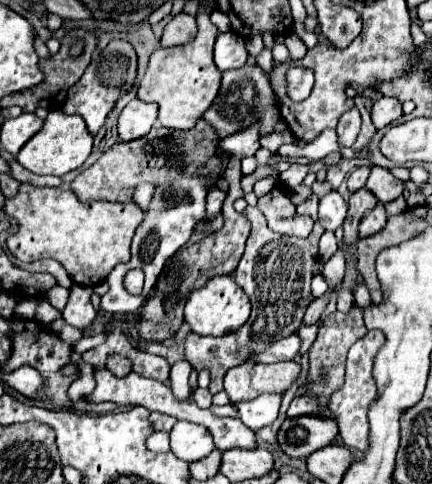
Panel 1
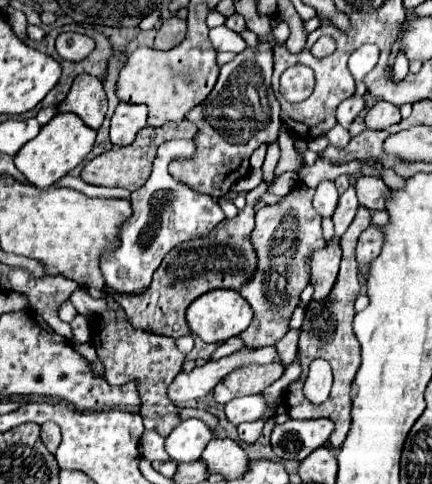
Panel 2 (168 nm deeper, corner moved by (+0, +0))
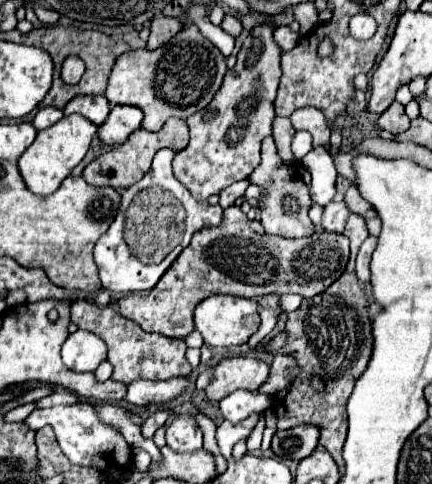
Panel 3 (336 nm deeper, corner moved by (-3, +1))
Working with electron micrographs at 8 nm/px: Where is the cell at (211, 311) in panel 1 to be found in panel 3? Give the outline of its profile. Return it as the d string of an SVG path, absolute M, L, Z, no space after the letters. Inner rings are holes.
M208 296L194 310L196 330L202 334L204 344L208 346L236 346L246 344L246 340L258 330L260 316L254 300L236 298L236 296Z

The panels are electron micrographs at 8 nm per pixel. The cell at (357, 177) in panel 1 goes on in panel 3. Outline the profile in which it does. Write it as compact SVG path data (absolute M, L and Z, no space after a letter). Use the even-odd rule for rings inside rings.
M342 200L342 202L330 202L326 208L324 208L324 216L322 216L322 226L328 230L328 232L344 232L344 226L346 226L346 220L350 216L350 208L348 204Z

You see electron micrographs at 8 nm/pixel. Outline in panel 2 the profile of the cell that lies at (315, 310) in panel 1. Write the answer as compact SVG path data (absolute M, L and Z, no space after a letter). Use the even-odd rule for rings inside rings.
M299 329L297 331L287 331L287 335L275 345L277 347L277 355L279 355L283 367L293 363L295 355L297 355L297 339L299 339Z

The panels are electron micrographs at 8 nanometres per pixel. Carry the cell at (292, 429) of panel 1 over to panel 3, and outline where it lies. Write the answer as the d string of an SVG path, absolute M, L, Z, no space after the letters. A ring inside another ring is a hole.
M302 424L290 430L278 430L272 438L272 452L278 458L302 460L310 456L320 440L320 428L316 424Z

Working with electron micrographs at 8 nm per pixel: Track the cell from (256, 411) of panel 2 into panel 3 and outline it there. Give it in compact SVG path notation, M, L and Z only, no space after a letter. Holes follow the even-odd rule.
M236 390L220 402L222 416L232 424L240 424L250 414L258 414L266 408L270 408L268 396L260 392L248 392L248 390Z

